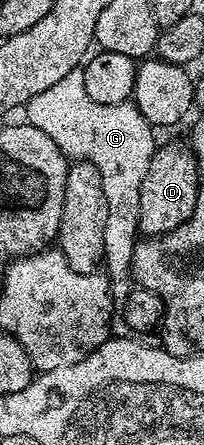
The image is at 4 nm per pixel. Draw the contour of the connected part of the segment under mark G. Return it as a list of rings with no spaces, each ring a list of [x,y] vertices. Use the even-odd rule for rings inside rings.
[[[80,69],[34,96],[26,106],[27,122],[42,131],[72,161],[92,163],[101,175],[108,216],[104,223],[103,266],[110,280],[110,294],[115,306],[128,301],[136,288],[133,278],[135,247],[138,242],[140,188],[158,146],[154,127],[144,119],[132,101],[124,104],[100,104],[89,98]]]

